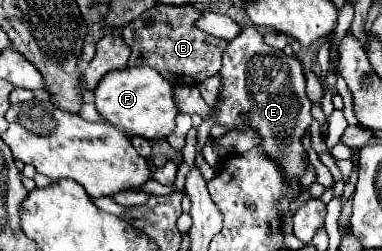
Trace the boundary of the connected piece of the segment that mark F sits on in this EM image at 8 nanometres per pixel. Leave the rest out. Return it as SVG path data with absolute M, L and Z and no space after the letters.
M150 66L124 68L108 74L108 78L104 78L104 82L100 82L100 86L94 90L94 96L96 110L106 122L132 136L142 136L148 140L168 138L174 132L176 116L180 114L178 104L174 102L172 84Z

